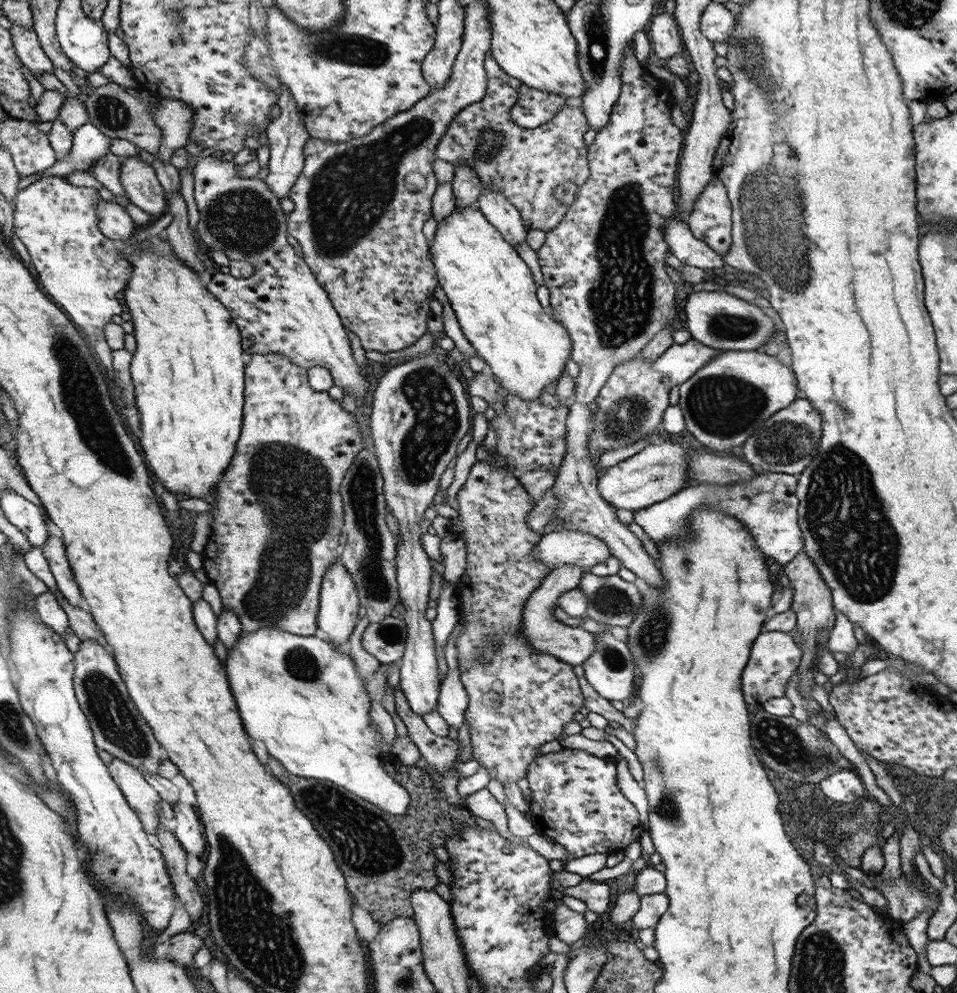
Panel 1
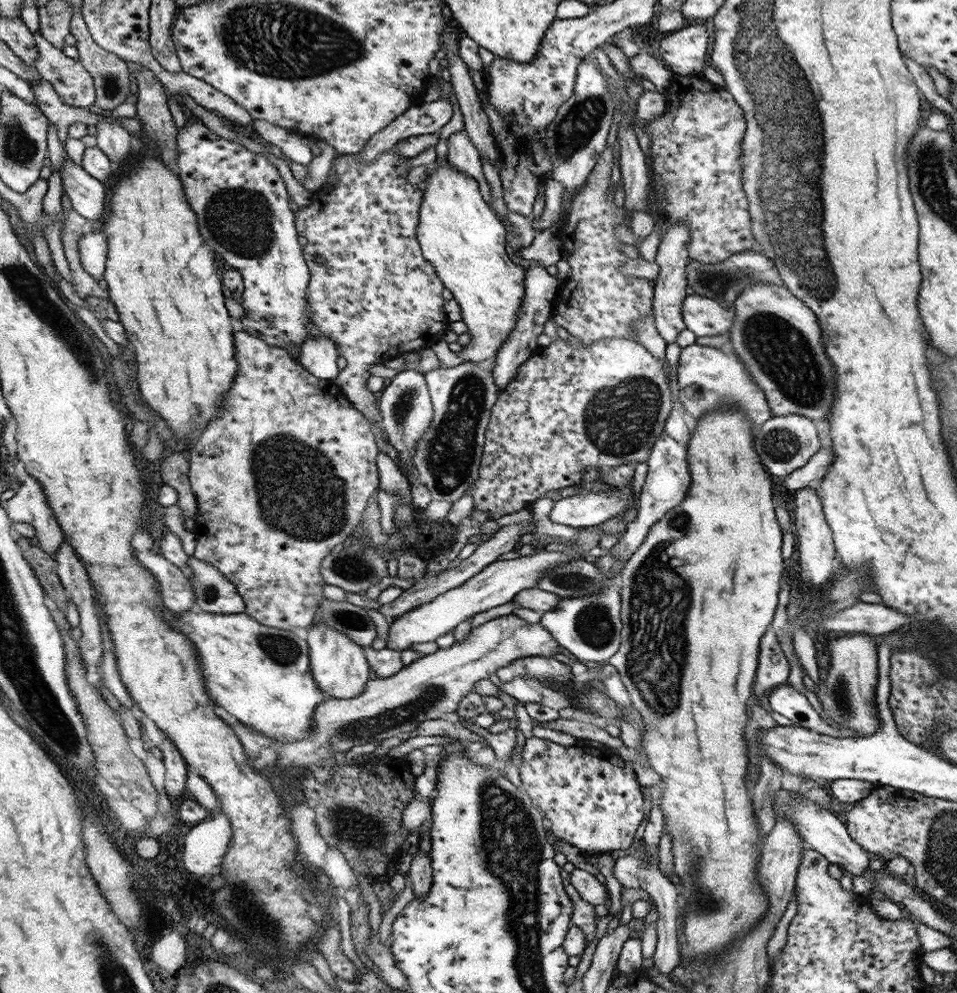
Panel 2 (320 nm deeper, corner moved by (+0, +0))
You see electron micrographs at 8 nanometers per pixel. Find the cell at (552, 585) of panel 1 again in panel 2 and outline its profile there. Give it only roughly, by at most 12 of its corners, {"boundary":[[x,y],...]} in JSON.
{"boundary":[[514,615],[328,698],[310,738],[280,744],[226,714],[251,761],[327,767],[337,752],[456,712],[474,684],[560,653]]}

